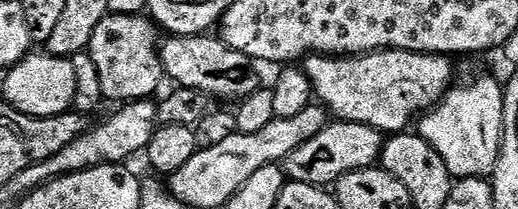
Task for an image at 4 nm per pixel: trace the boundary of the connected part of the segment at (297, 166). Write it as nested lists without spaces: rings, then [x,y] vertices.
[[[352,120],[328,123],[327,127],[313,134],[294,148],[281,161],[284,177],[306,184],[330,185],[332,182],[358,168],[370,168],[380,159],[385,143],[384,133],[365,124],[354,124]]]

